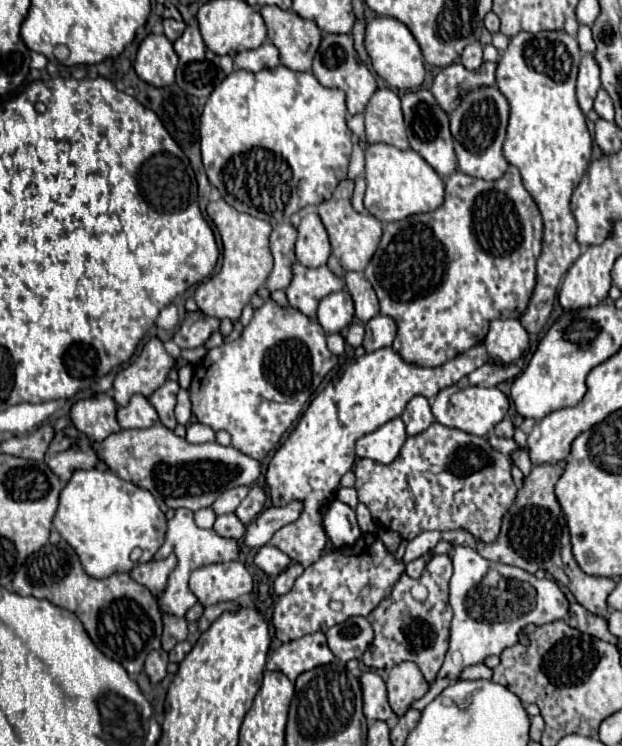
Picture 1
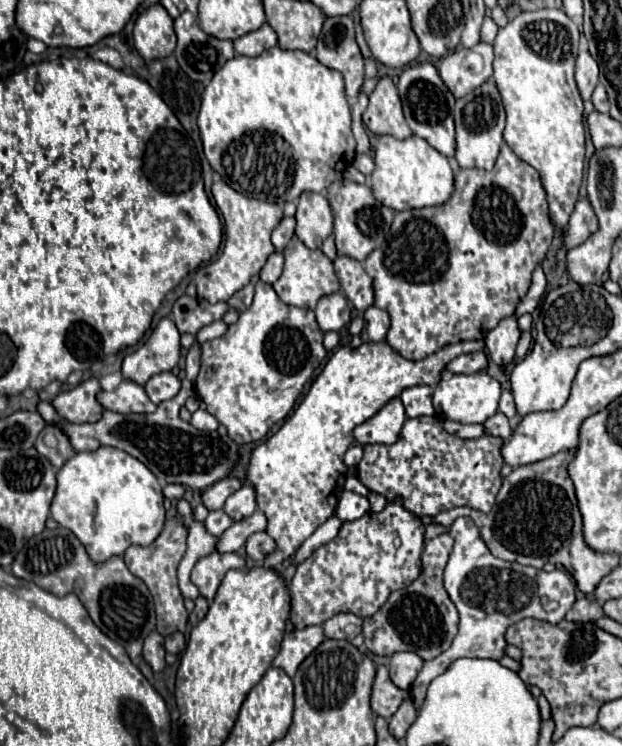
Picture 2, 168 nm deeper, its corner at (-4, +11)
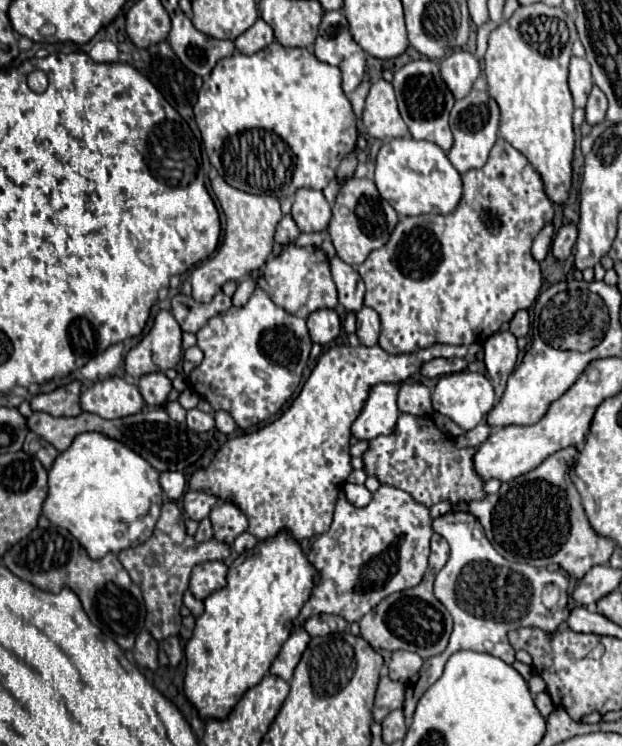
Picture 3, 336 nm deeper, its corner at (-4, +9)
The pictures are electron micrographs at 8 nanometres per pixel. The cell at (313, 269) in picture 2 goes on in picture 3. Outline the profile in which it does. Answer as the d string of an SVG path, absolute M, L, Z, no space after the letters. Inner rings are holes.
M286 244L278 256L270 258L262 268L254 270L252 278L256 280L256 286L260 286L274 300L276 306L282 306L288 314L298 318L306 318L320 308L334 310L338 306L338 292L334 290L328 258L316 246Z

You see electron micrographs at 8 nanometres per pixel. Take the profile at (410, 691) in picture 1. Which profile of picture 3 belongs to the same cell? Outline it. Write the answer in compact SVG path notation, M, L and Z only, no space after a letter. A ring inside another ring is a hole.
M398 650L392 654L392 660L388 664L390 668L390 678L398 680L398 682L406 682L408 678L412 678L420 668L422 668L422 658L414 652L404 652Z

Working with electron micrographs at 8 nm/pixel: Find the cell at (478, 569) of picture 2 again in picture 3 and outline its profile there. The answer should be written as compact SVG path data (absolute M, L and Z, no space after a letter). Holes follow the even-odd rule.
M460 510L448 512L433 520L432 527L434 532L444 536L450 544L450 558L446 566L436 574L436 580L434 580L434 596L452 614L454 630L452 630L448 648L442 654L428 658L424 662L422 670L416 674L414 688L412 688L412 682L406 684L406 702L404 702L406 724L412 722L412 714L418 700L442 676L444 664L454 652L458 650L484 652L504 660L506 664L512 664L514 648L508 642L510 630L534 626L534 628L552 632L558 628L558 624L566 622L570 614L568 594L566 594L568 578L560 572L550 572L548 568L518 564L500 556L494 550L494 546L488 542L482 530L482 524L470 512L460 512ZM546 584L556 584L560 588L560 600L552 608L546 608L540 600L540 594Z

